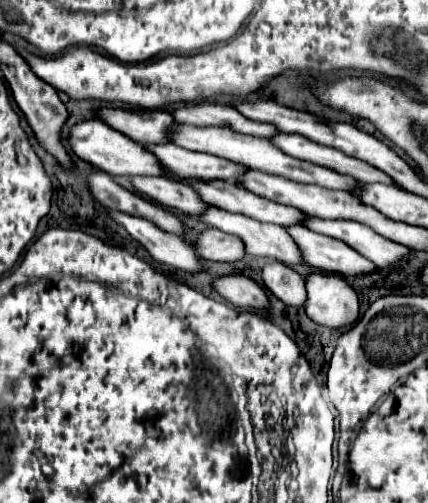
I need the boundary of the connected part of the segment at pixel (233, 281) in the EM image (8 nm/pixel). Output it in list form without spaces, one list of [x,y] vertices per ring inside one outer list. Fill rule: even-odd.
[[[218,275],[212,281],[212,287],[232,305],[242,309],[264,309],[268,307],[268,297],[264,289],[244,275]]]

